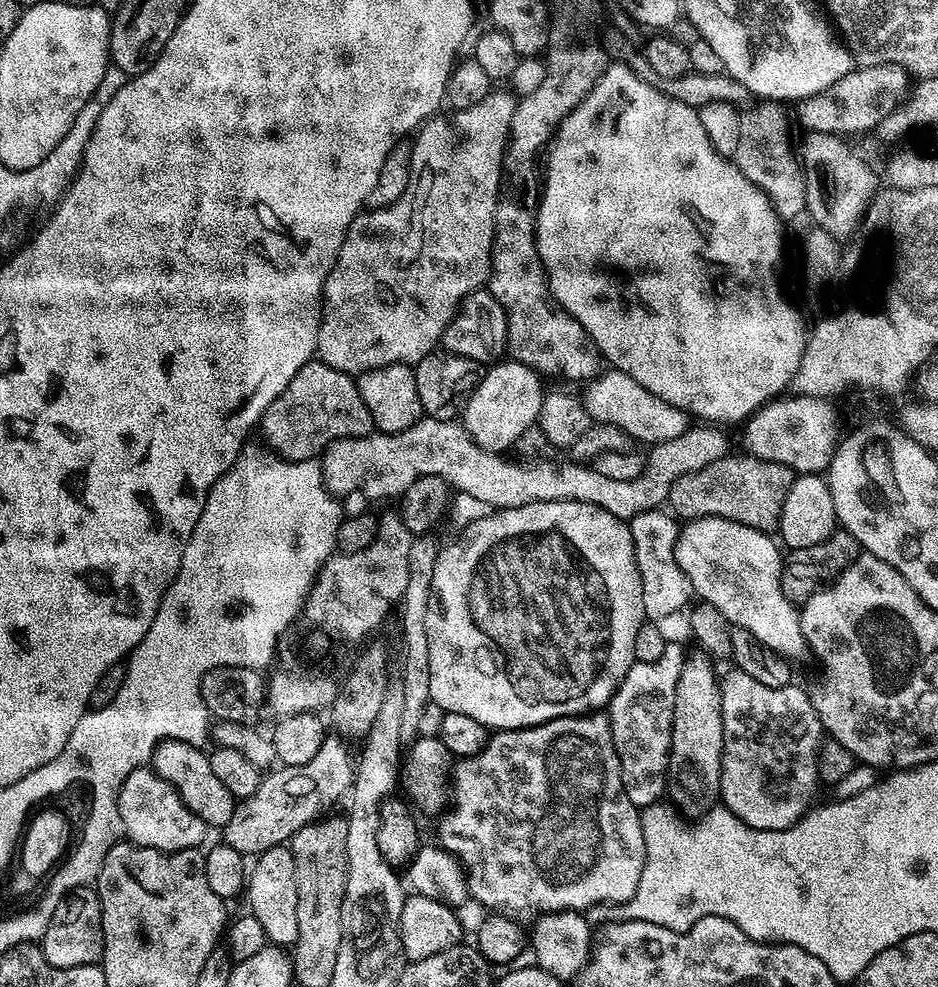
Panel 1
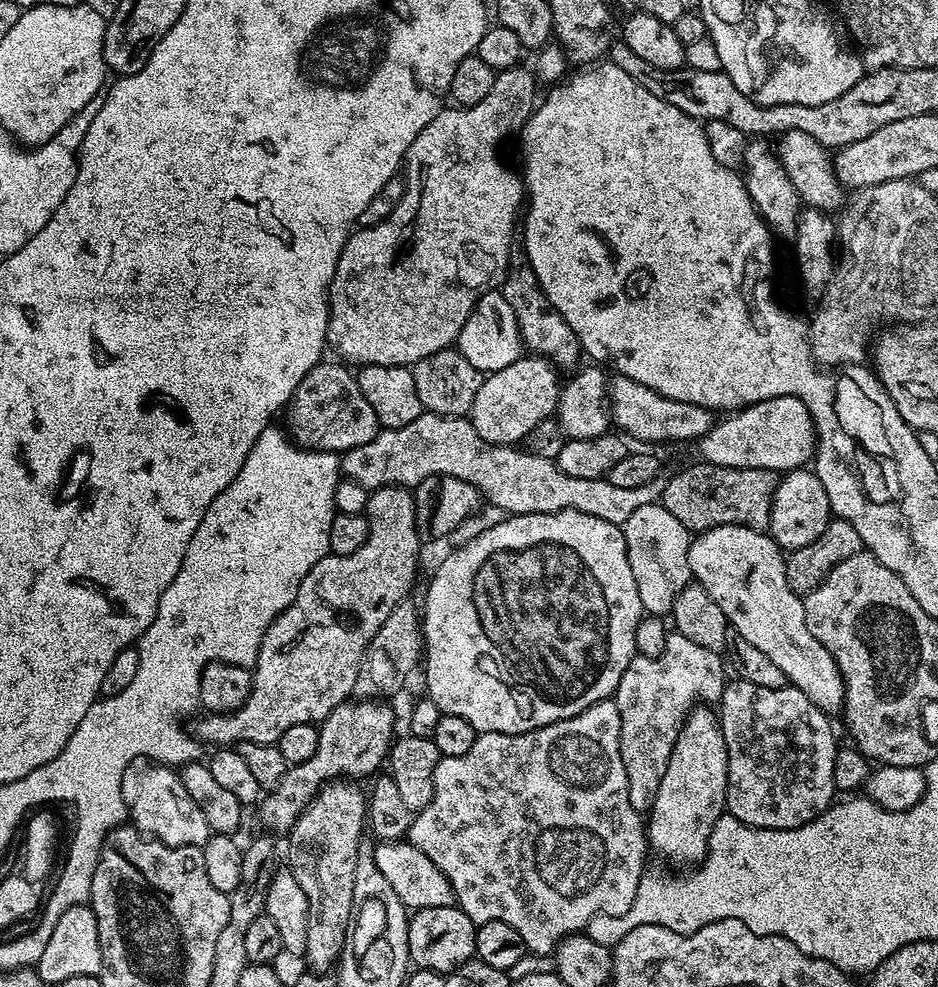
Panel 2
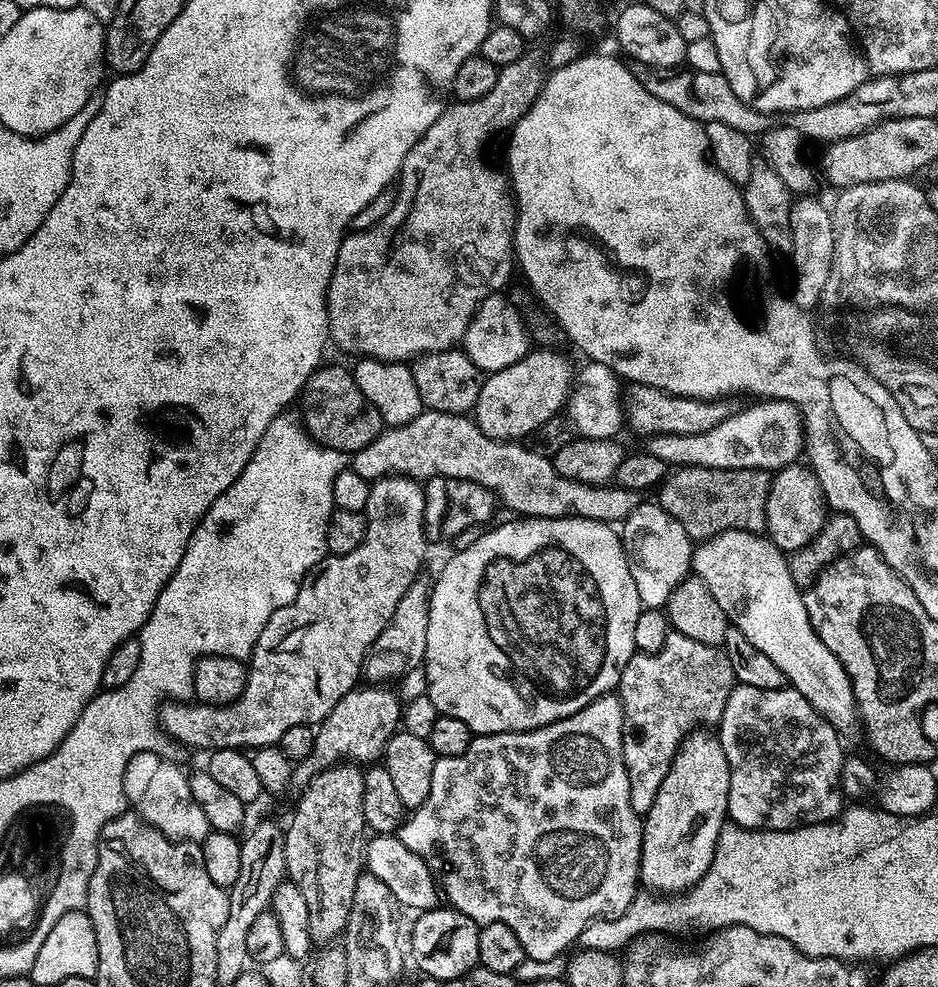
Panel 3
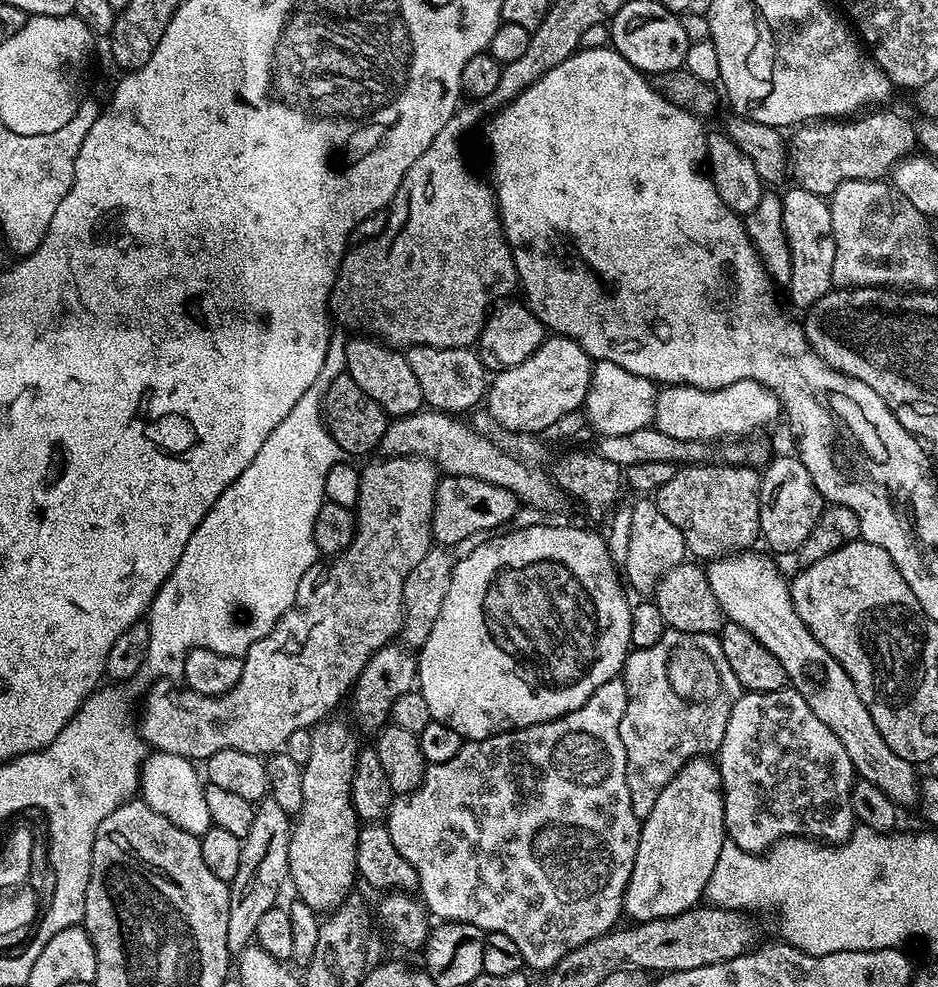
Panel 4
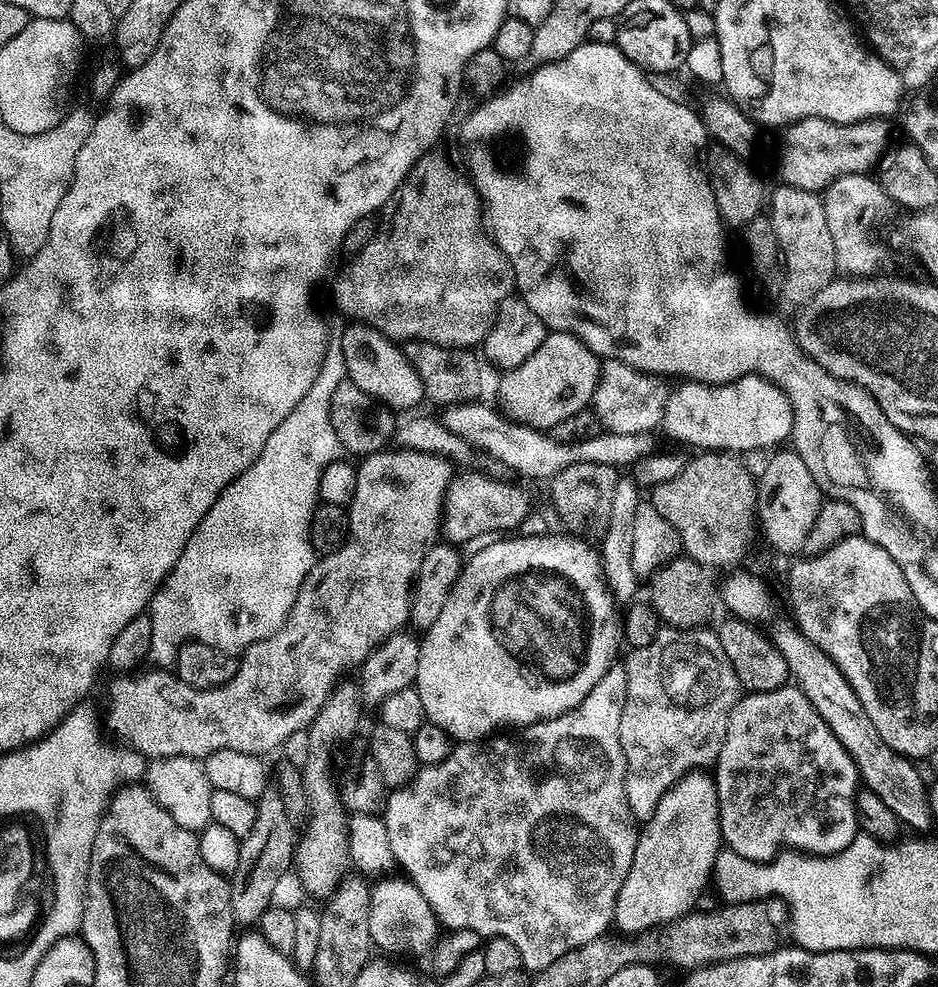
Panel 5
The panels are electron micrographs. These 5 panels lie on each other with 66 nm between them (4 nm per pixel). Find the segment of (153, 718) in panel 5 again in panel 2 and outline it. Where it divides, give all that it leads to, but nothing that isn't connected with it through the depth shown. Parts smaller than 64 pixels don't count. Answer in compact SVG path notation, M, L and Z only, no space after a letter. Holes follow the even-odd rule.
M388 484L369 495L366 515L368 537L354 554L322 557L308 571L298 586L298 594L288 609L277 616L266 630L260 643L258 658L252 672L252 689L246 702L236 712L204 714L196 724L195 739L201 745L232 746L237 742L276 744L290 730L290 726L316 724L328 717L354 693L364 651L378 634L382 622L409 595L416 580L416 567L420 564L420 532L416 529L416 500L407 487Z

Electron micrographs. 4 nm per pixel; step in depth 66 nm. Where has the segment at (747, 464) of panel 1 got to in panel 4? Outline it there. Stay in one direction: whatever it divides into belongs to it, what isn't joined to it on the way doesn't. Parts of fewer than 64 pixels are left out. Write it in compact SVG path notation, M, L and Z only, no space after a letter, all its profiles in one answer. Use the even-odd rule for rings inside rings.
M712 463L677 467L674 478L654 493L658 510L682 530L685 549L704 562L751 549L760 536L760 472L743 464Z

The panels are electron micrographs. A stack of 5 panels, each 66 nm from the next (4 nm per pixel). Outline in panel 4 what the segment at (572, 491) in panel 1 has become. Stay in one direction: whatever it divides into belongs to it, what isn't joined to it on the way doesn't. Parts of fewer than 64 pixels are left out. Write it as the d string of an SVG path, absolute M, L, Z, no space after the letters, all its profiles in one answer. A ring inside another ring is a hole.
M421 410L412 416L402 416L393 419L389 423L386 434L382 438L379 451L384 456L419 456L425 460L432 461L441 473L450 476L469 476L478 478L482 482L490 482L494 486L502 486L516 495L521 505L529 504L532 508L552 508L559 500L562 500L551 475L547 471L539 472L538 467L523 459L517 458L511 452L500 446L495 439L481 434L476 428L464 425L456 420L453 415L437 412L435 410Z

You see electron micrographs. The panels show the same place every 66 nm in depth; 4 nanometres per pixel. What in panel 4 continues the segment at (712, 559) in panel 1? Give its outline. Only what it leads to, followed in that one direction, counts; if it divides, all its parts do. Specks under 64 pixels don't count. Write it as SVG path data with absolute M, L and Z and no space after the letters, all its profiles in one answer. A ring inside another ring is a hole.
M741 550L717 556L707 565L710 590L714 590L718 606L731 623L754 634L754 638L758 638L758 642L762 642L762 646L782 662L787 683L806 698L810 710L814 710L819 720L826 722L826 726L838 734L838 742L846 746L855 775L874 782L874 786L878 786L878 790L882 790L882 794L901 809L911 804L913 807L920 799L917 765L906 762L906 758L898 758L898 754L886 746L886 738L878 734L878 726L874 726L874 718L870 718L870 710L866 710L850 674L842 670L840 663L824 649L818 638L810 634L802 618L798 618L786 576L784 580L771 555L763 556L756 551Z

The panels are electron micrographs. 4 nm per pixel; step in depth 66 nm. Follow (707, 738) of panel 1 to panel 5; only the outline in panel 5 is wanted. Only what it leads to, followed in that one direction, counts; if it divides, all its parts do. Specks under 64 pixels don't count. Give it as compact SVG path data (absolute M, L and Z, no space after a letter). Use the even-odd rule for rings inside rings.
M693 770L683 776L639 829L634 862L630 862L630 874L618 890L612 915L615 927L622 931L648 932L659 924L667 926L697 907L696 899L703 894L716 867L716 856L722 851L716 781L704 775L708 774Z

